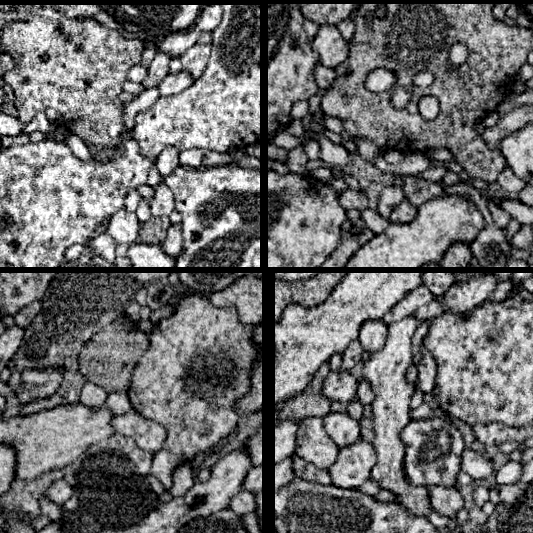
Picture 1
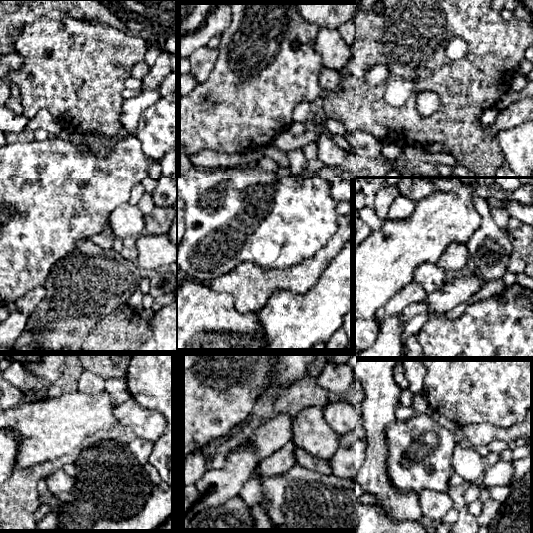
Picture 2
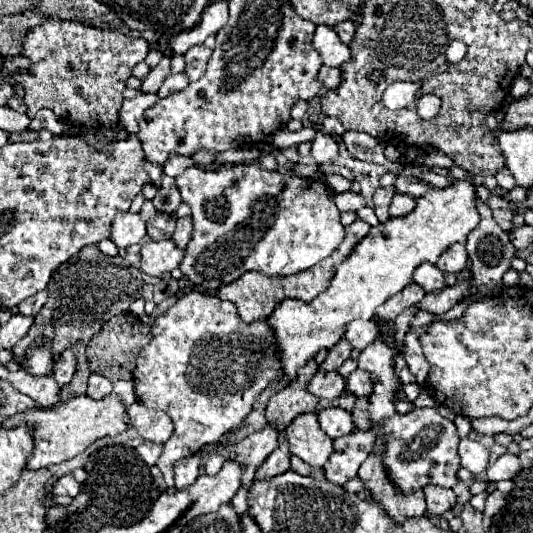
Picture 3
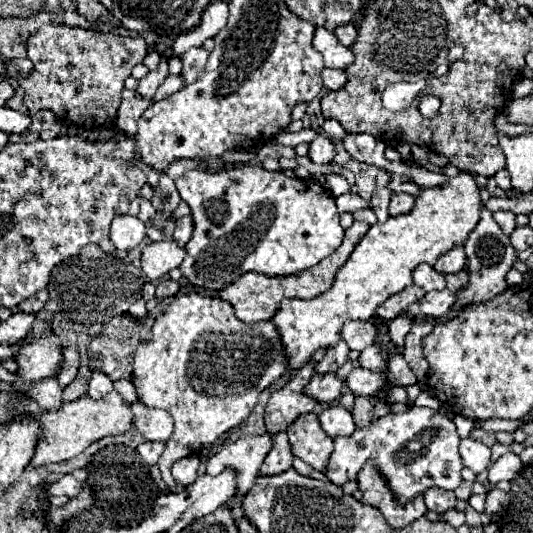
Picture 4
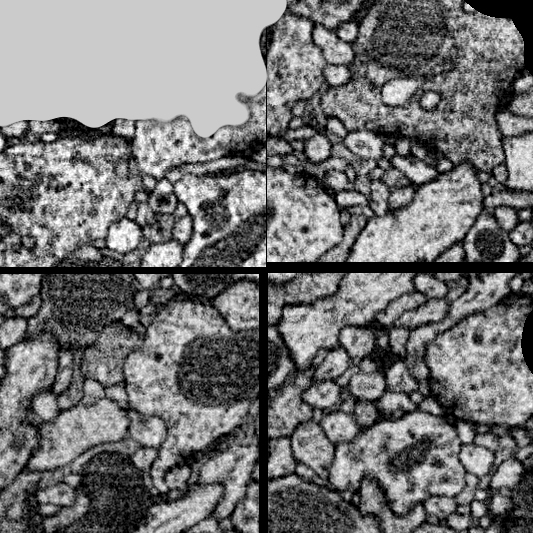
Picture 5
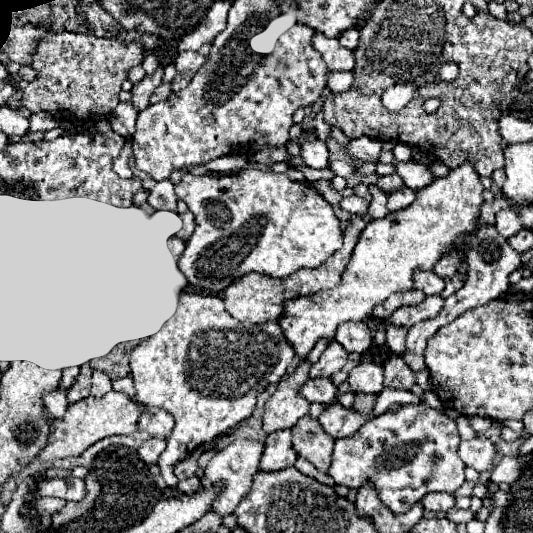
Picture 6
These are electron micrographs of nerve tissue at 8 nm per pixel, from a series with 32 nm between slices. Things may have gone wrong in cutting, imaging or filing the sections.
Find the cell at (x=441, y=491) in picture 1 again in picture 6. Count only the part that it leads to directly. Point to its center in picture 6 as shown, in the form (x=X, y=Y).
(x=439, y=503)

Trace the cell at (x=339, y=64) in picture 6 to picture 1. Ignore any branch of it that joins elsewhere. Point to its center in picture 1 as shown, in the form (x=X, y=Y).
(x=332, y=48)

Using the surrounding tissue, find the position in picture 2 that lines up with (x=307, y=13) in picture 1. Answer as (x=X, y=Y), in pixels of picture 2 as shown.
(x=309, y=14)

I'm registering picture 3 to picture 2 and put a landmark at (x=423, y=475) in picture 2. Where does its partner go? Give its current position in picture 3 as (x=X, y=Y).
(x=427, y=469)

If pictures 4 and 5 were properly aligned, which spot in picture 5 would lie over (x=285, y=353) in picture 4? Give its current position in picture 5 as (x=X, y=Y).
(x=286, y=359)

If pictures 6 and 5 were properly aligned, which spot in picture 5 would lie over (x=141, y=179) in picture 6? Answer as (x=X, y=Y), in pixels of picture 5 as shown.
(x=140, y=181)

